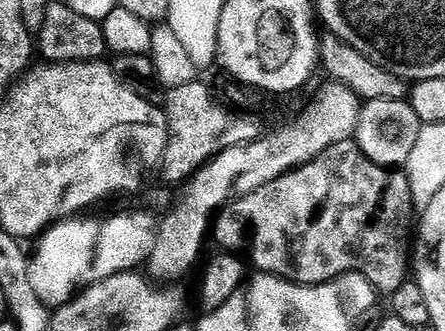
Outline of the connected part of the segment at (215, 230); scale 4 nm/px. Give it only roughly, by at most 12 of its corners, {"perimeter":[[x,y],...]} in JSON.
{"perimeter":[[351,139],[225,205],[262,275],[379,294],[412,273],[405,172]]}

